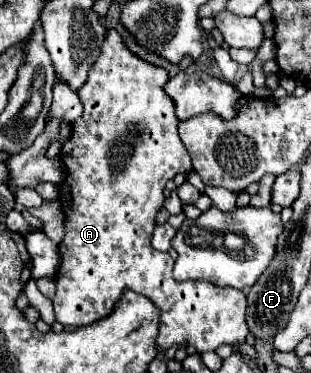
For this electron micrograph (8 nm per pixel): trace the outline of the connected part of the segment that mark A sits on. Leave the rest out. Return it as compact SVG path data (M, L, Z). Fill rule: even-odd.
M107 29L105 33L105 39L103 39L103 45L101 45L101 53L95 61L95 65L89 69L89 77L85 81L85 85L77 91L81 103L83 103L83 115L73 121L73 131L69 135L69 139L63 143L61 147L61 153L59 157L63 157L63 165L67 169L67 177L65 181L59 185L59 201L61 201L61 207L65 211L65 237L59 245L59 251L61 251L61 267L57 271L57 293L53 297L53 307L55 307L55 317L61 325L73 325L73 327L81 327L81 325L89 325L93 321L99 321L103 317L107 317L107 313L113 311L113 305L115 301L121 297L123 289L131 289L131 291L137 291L139 295L145 295L149 297L157 307L161 307L161 331L159 331L159 351L161 349L167 349L169 345L175 345L175 343L189 343L193 345L199 353L201 351L215 351L219 345L223 343L229 343L229 345L239 345L245 341L245 337L251 333L249 331L249 325L247 325L247 299L245 299L245 293L243 291L237 291L233 287L219 287L219 285L213 285L209 281L175 281L173 279L173 259L169 253L161 253L157 249L151 247L151 233L155 229L155 215L157 211L161 209L163 205L163 189L165 189L165 183L169 179L173 179L177 173L191 173L193 167L191 167L191 157L187 153L187 149L183 147L179 135L177 135L177 125L179 125L179 119L177 119L177 113L175 113L175 103L173 99L165 93L163 85L169 81L169 73L165 67L157 67L157 65L151 65L147 63L145 59L137 57L135 53L131 53L125 45L125 41L121 39L121 35L117 33L117 29Z

